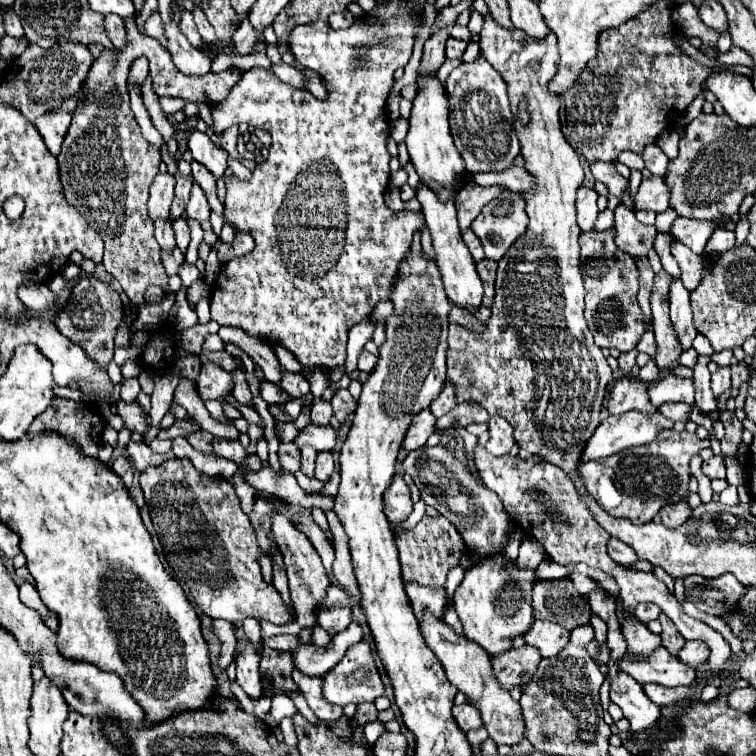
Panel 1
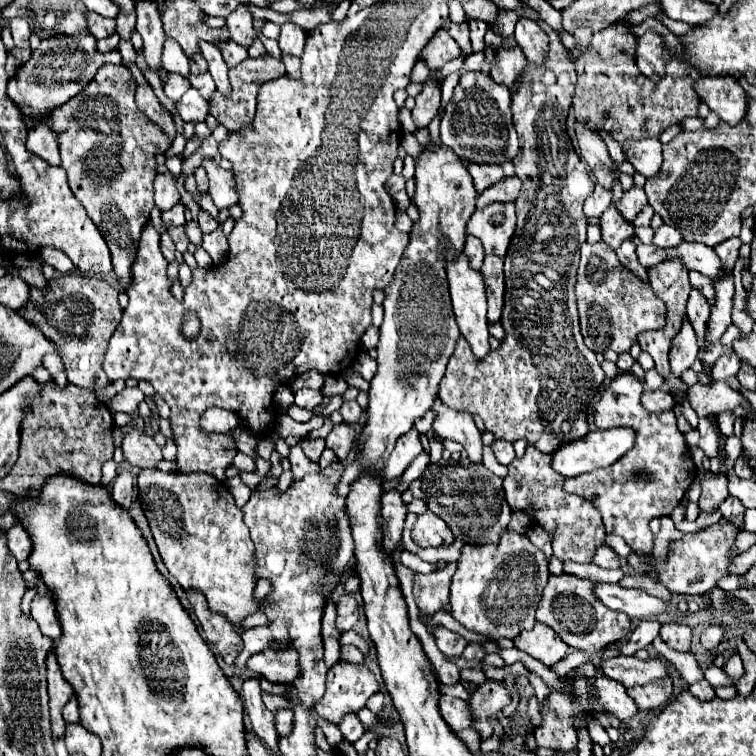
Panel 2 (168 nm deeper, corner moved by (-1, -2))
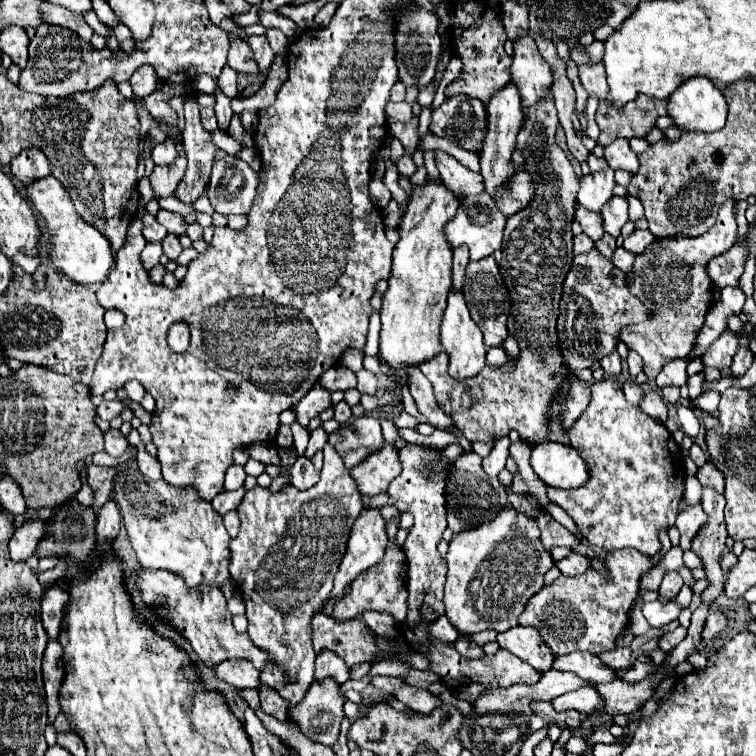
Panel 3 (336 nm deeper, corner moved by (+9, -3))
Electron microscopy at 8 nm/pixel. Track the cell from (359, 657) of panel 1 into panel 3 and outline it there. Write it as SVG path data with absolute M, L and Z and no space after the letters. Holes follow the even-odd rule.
M322 680L322 682L312 682L302 702L292 706L288 716L292 718L294 724L298 724L300 732L306 732L306 736L310 736L310 740L318 740L320 744L332 746L338 740L340 724L344 720L342 706L344 706L344 696L340 694L340 684L334 684L334 680Z

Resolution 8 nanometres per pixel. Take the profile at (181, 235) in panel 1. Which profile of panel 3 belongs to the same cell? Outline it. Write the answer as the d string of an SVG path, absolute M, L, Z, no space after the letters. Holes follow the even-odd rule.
M168 234L166 240L162 240L162 250L164 250L164 256L168 256L168 260L176 260L182 254L182 246L178 242L178 236Z

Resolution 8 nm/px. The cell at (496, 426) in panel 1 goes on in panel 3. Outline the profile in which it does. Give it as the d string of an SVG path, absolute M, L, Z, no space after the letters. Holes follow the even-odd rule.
M502 436L500 440L496 440L494 450L482 460L482 468L488 476L498 476L500 470L504 470L506 458L508 458L508 448L510 448L510 438Z

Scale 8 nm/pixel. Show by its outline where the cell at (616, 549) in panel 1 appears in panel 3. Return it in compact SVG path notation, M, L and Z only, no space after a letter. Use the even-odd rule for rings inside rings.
M572 552L570 556L566 556L564 560L556 562L556 568L564 574L564 576L580 576L590 568L590 562L586 556Z

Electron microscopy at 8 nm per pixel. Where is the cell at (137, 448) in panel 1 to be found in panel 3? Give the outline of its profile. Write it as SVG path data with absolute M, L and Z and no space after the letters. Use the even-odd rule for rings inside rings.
M110 428L110 430L104 432L104 450L110 456L114 456L114 458L118 458L118 456L124 454L124 450L126 450L126 438L122 436L120 430L112 430Z

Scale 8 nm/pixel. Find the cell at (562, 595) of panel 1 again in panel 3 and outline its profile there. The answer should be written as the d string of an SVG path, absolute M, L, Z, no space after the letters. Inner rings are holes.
M612 550L608 552L604 566L608 574L590 568L590 572L584 572L582 576L560 576L550 586L544 586L528 600L524 612L518 616L518 624L536 628L554 654L586 650L598 656L604 650L614 650L618 636L628 628L628 612L638 596L640 578L652 568L652 564L650 556L642 556L640 552Z

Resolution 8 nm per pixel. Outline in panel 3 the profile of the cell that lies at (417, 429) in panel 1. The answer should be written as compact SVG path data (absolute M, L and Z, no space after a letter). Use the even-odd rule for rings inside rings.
M390 444L378 452L378 456L370 456L362 464L350 470L358 490L362 496L376 496L386 492L388 484L400 474L402 464L398 460L398 450Z

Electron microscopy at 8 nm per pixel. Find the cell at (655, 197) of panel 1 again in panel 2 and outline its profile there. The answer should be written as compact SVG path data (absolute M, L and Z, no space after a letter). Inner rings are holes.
M632 187L630 191L624 193L624 197L620 199L620 203L616 205L620 209L620 213L624 215L624 219L634 221L634 217L642 211L642 207L646 205L646 193L642 187Z

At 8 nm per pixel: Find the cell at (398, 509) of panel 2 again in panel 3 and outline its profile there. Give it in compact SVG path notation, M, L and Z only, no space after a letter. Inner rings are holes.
M364 510L362 516L354 522L350 532L348 550L340 562L336 572L334 588L324 604L344 594L344 588L352 584L352 580L364 572L366 568L378 564L382 560L382 552L386 550L386 522L378 510Z

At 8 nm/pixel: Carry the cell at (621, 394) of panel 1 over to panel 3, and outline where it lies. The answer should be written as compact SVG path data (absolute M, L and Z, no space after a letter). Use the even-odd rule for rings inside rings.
M600 380L590 388L592 388L592 400L586 412L578 418L578 424L568 434L570 446L574 446L580 452L580 456L588 462L590 478L580 488L572 488L572 490L548 488L546 494L550 502L566 510L566 514L574 520L574 524L588 538L590 544L604 548L608 552L628 546L628 548L636 548L638 552L646 552L646 556L652 556L662 548L658 534L668 532L678 516L678 504L684 494L682 452L662 422L646 416L640 408L626 402L618 382Z

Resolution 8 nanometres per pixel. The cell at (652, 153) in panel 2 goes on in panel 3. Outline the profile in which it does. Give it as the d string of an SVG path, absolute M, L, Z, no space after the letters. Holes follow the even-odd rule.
M618 138L610 146L604 148L604 158L610 164L612 170L626 170L626 172L638 172L638 156L630 150L628 140Z

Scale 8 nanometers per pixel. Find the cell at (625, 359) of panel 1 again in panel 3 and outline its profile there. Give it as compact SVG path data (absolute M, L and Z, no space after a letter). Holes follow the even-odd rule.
M612 352L612 354L604 356L600 360L600 364L602 364L602 368L608 376L620 376L620 354L618 352Z

